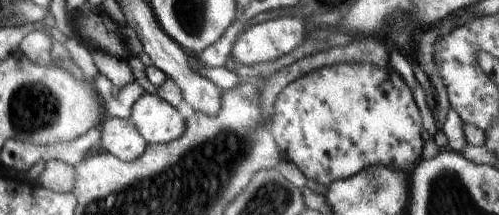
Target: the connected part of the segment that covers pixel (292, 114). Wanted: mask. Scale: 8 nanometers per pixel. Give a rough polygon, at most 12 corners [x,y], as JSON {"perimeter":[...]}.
{"perimeter":[[389,63],[332,65],[276,97],[281,159],[325,187],[409,173],[423,130]]}

